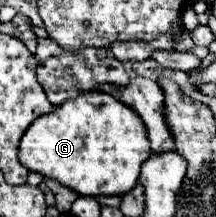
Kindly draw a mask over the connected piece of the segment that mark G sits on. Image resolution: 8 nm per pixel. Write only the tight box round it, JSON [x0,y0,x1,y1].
[18,92,150,196]

